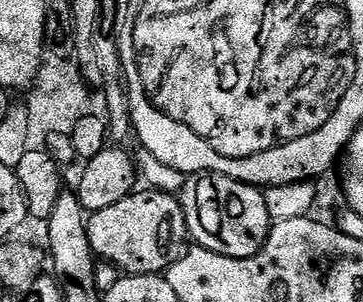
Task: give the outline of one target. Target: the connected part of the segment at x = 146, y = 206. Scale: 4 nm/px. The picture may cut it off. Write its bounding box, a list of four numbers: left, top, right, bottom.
[86,188,188,275]

